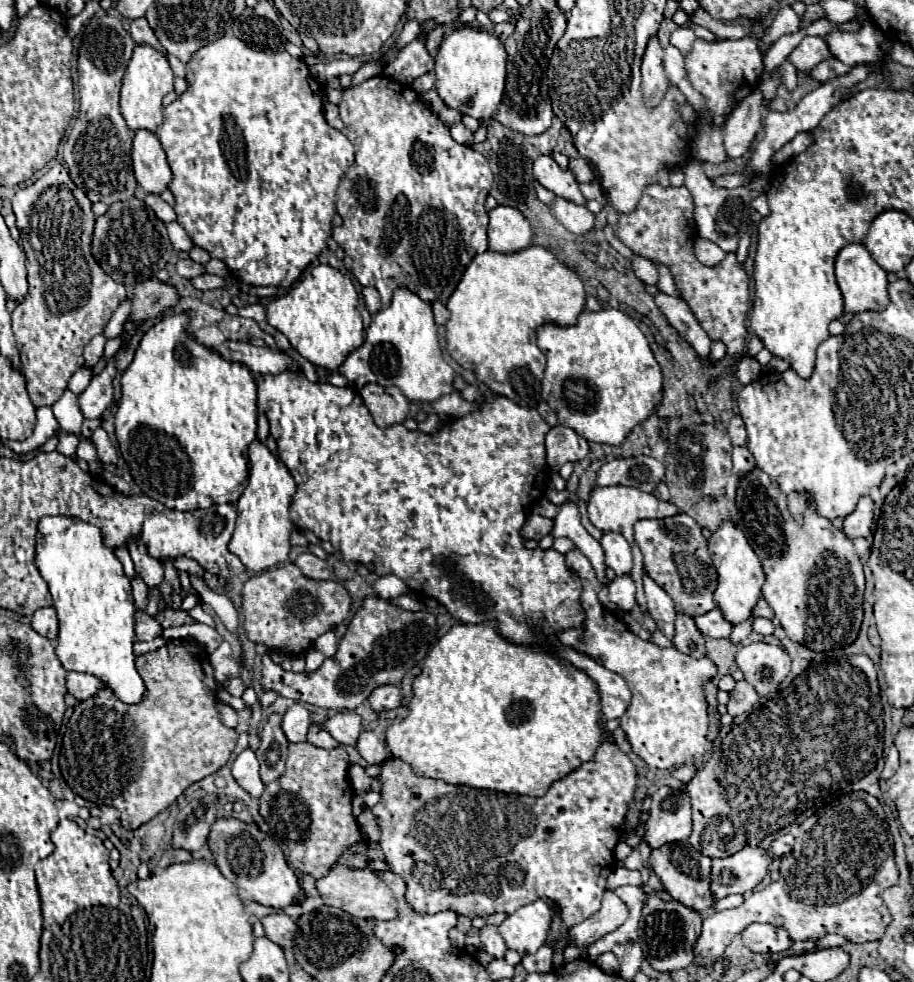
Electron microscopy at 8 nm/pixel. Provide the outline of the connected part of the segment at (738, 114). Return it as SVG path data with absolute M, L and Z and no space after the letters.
M755 88L745 100L741 100L723 126L725 150L729 158L741 158L749 152L755 134L761 128L761 104L763 94Z

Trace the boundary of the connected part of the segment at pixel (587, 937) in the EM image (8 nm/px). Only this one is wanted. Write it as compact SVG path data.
M607 890L603 894L599 912L569 930L569 944L589 946L599 938L607 936L609 932L615 932L627 920L627 916L629 916L627 904L619 896L615 896L611 890Z

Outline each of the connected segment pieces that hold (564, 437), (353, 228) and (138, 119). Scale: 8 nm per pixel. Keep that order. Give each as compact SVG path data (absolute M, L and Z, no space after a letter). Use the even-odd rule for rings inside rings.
M553 426L545 440L547 466L557 472L565 462L577 462L587 456L589 442L567 426Z
M373 76L367 82L347 88L343 92L343 100L339 104L339 112L341 112L341 120L345 124L343 134L353 142L355 146L355 164L345 172L345 176L341 178L339 190L337 190L337 212L343 218L343 224L339 228L333 230L333 238L335 242L345 250L345 254L353 260L353 274L359 280L361 286L375 286L379 296L381 296L381 304L389 306L391 304L391 296L395 292L395 288L403 286L411 292L415 292L421 300L425 302L447 302L447 298L453 294L453 290L457 288L467 264L479 254L487 250L487 224L489 224L489 216L485 210L485 198L493 186L493 174L489 170L489 162L487 158L469 148L469 146L461 146L457 144L451 134L449 128L431 112L427 110L427 106L421 102L421 98L417 96L417 92L409 86L409 84L401 84L395 82L391 78L385 76Z
M135 46L121 86L121 114L127 126L133 132L135 130L155 132L163 124L161 100L169 92L173 92L173 72L169 68L167 58L151 46Z

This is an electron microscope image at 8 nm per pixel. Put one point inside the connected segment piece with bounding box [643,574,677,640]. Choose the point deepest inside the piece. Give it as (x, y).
(660, 606)

